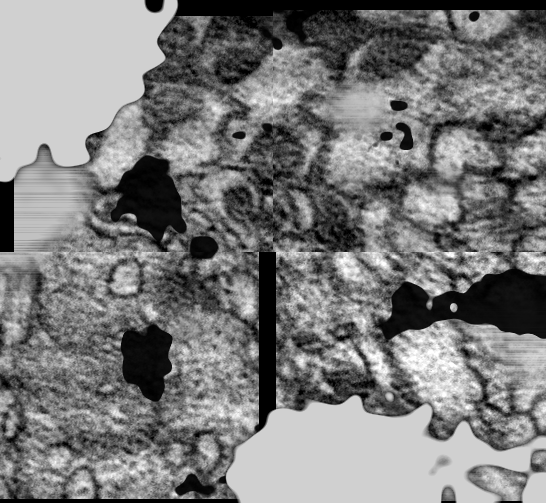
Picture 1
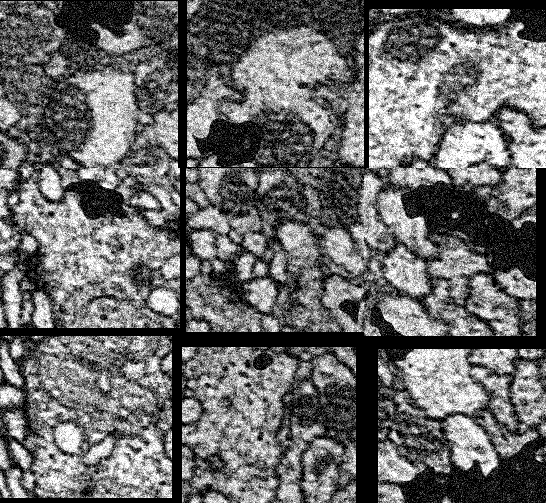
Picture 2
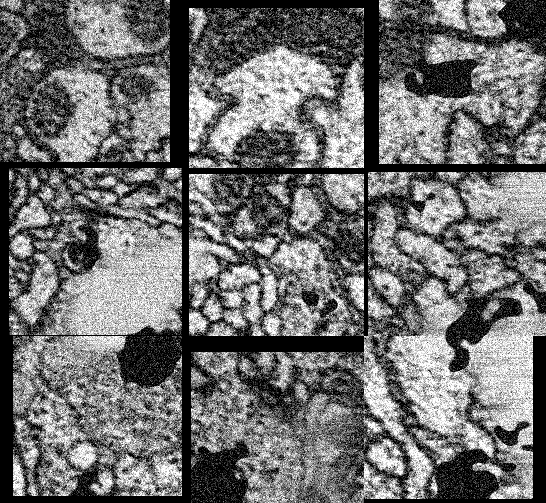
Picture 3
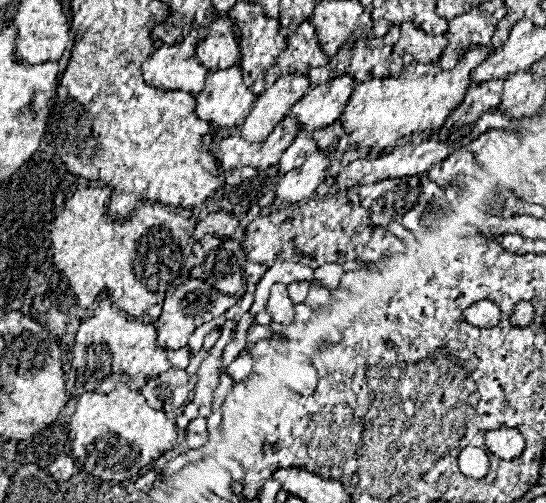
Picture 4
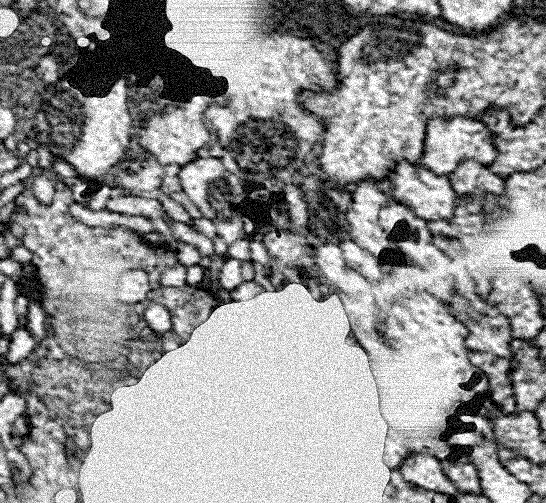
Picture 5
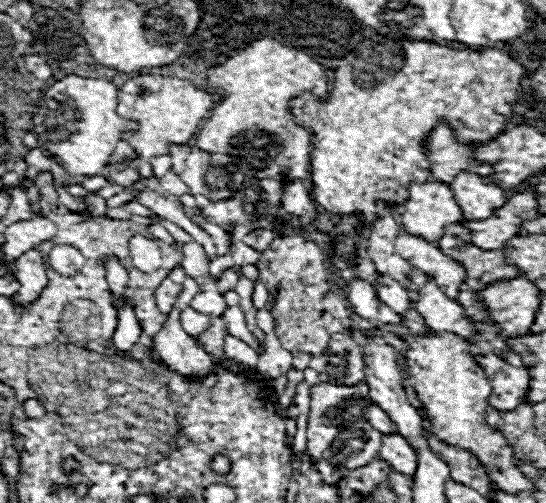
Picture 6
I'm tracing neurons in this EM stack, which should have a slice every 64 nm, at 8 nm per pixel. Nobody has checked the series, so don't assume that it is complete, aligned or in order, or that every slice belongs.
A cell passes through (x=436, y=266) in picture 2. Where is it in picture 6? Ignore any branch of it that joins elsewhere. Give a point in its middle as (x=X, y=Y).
(x=483, y=268)

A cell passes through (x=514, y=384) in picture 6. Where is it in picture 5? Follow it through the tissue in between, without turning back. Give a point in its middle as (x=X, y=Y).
(x=500, y=392)

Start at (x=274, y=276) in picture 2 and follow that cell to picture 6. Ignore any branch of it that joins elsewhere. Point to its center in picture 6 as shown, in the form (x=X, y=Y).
(x=260, y=240)

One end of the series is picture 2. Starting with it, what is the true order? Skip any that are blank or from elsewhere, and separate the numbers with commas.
2, 5, 1, 4, 3, 6

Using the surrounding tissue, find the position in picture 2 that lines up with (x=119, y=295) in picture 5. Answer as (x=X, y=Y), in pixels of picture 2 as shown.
(x=125, y=283)

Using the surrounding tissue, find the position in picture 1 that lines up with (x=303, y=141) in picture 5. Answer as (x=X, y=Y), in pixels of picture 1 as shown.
(x=311, y=147)

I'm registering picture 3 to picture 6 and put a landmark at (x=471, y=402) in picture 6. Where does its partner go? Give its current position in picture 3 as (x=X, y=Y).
(x=458, y=398)

